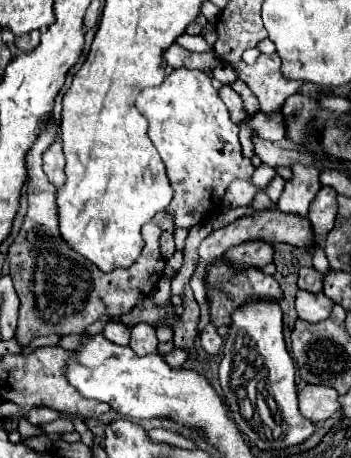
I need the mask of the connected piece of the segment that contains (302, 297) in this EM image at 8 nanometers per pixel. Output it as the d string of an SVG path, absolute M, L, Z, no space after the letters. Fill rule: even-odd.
M298 290L296 294L296 312L300 320L322 322L328 318L332 308L334 308L334 302L324 292L312 294L312 292Z

